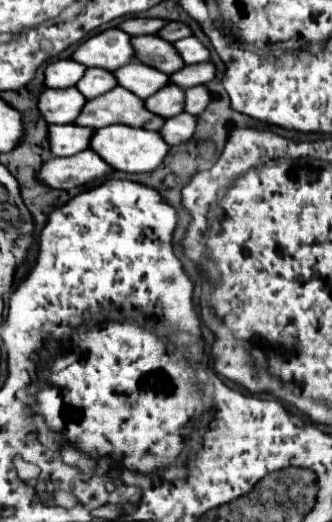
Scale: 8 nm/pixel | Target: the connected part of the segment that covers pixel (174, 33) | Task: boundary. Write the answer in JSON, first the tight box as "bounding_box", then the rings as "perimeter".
{"bounding_box":[159,21,193,43],"perimeter":[[[173,21],[173,23],[169,23],[169,25],[165,25],[161,31],[159,31],[159,37],[163,37],[165,41],[169,39],[171,43],[175,43],[175,41],[179,41],[179,39],[183,39],[183,37],[189,37],[193,31],[191,31],[191,27],[187,25],[187,23],[177,23],[177,21]]]}

